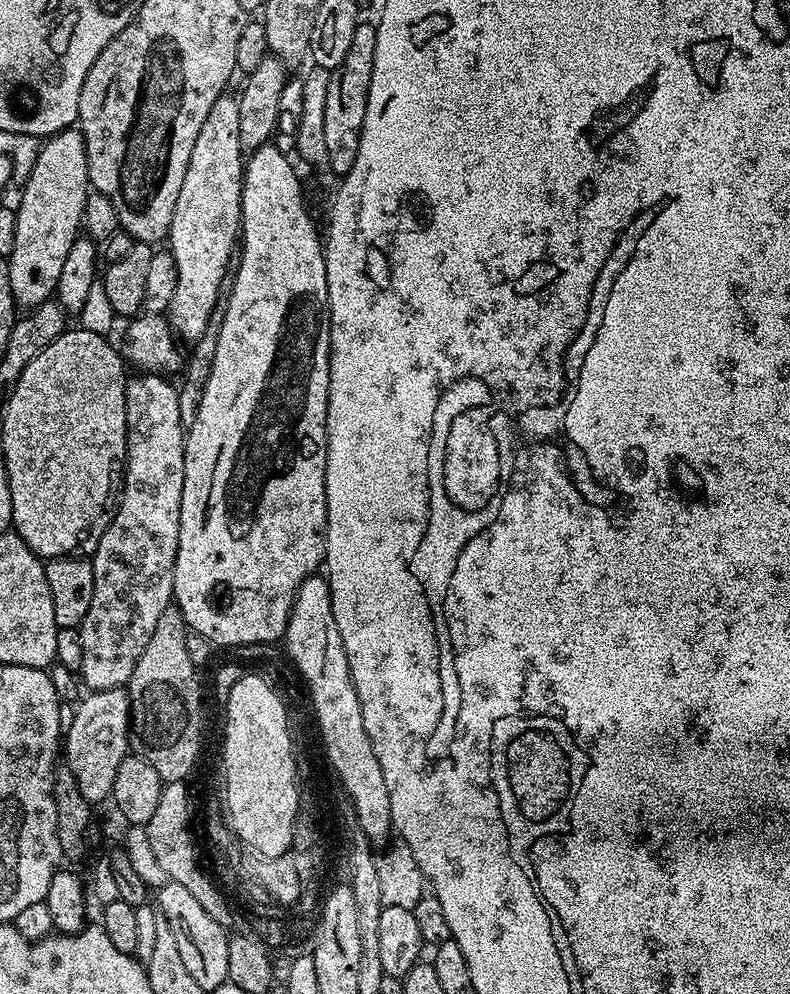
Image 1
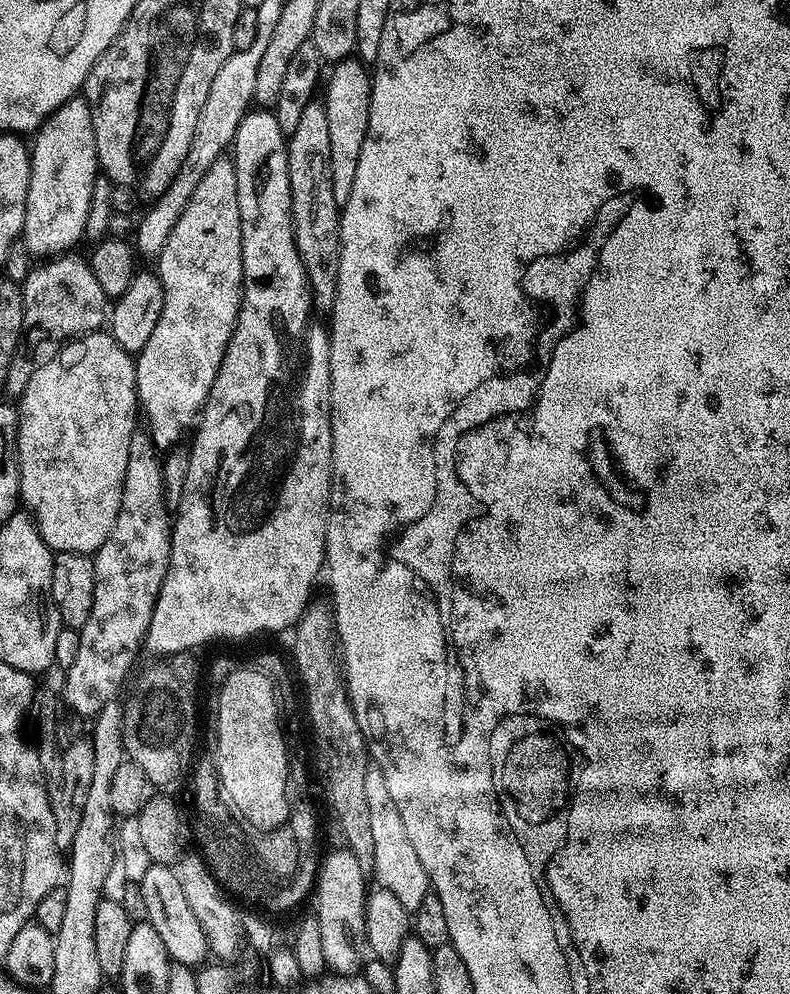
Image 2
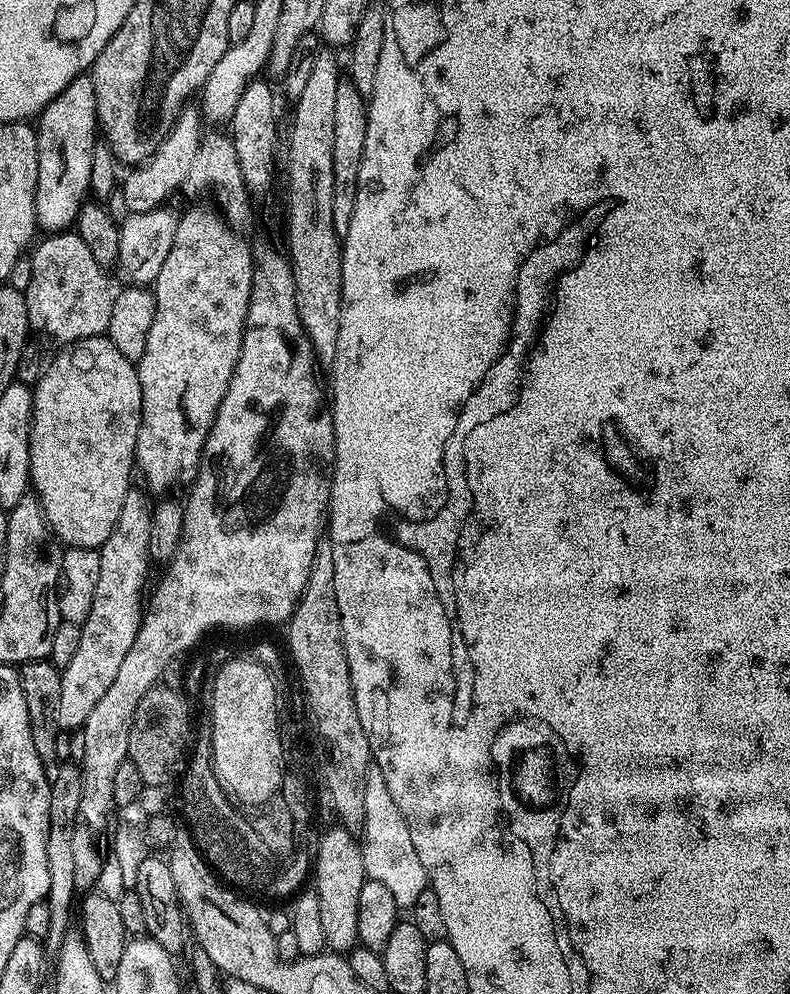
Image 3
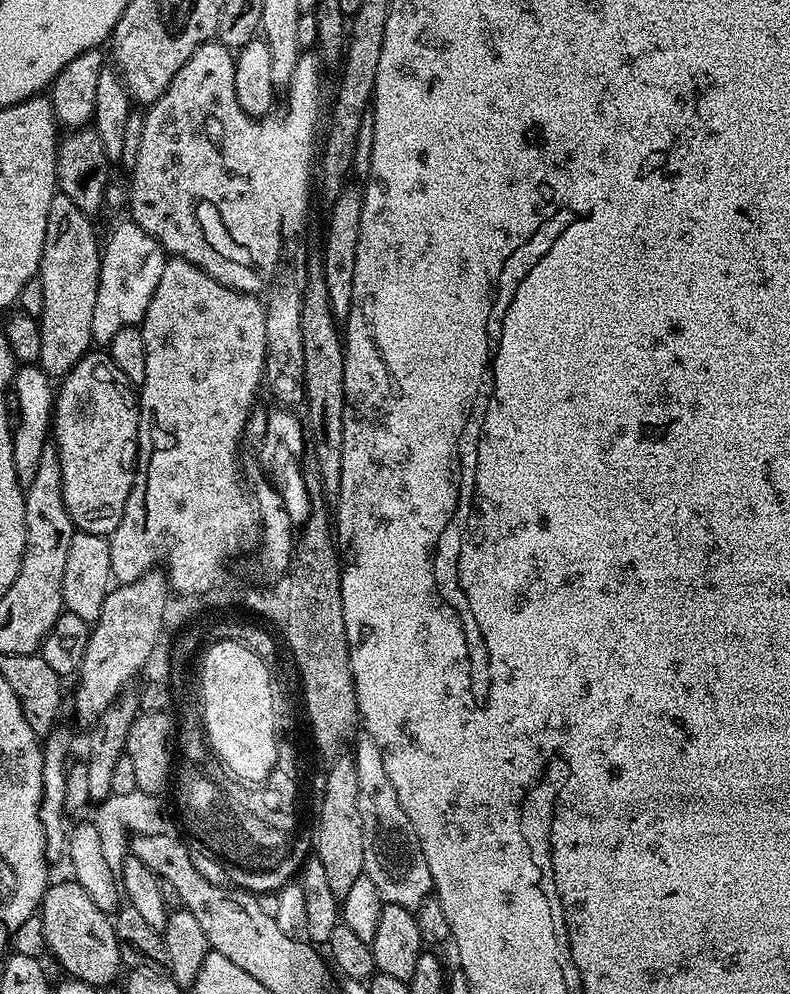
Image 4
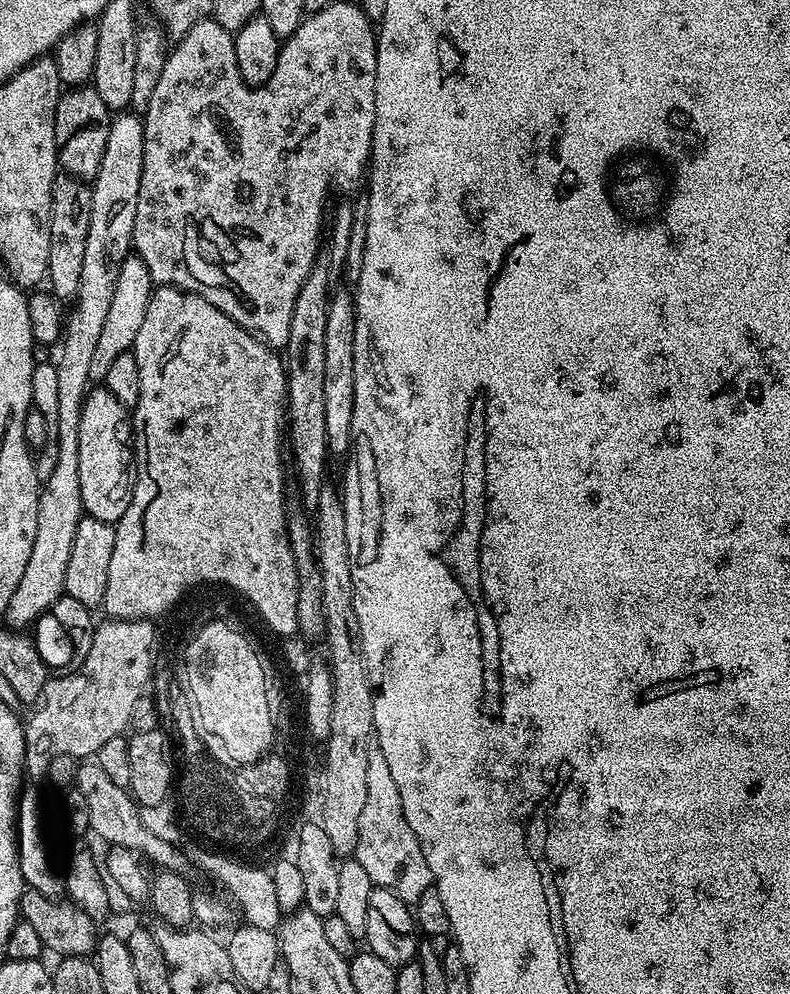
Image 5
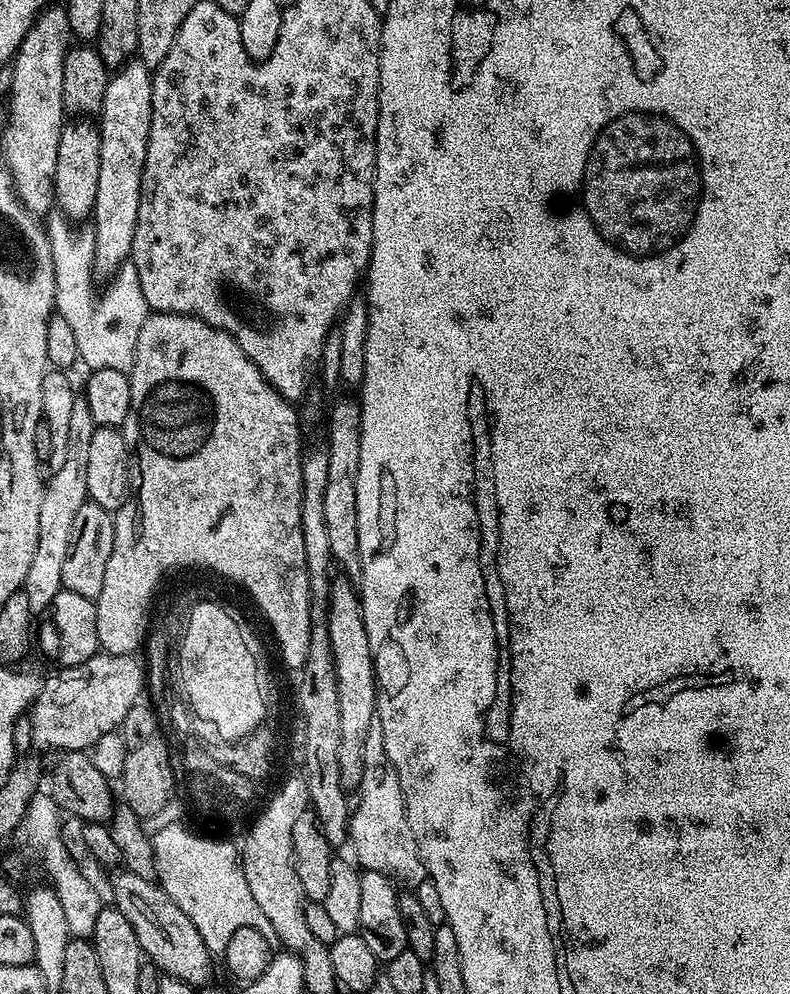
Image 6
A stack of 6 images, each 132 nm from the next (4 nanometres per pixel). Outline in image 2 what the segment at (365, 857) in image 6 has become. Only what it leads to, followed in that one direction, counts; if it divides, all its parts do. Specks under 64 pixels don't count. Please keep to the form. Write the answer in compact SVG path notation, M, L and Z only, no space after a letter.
M369 766L365 770L366 803L370 805L370 831L374 837L374 880L379 887L390 890L398 902L406 906L409 914L418 910L422 898L430 891L428 875L422 870L422 861L406 834L404 823L398 814L398 806L394 806L394 797L386 787L386 778L382 778L382 770Z

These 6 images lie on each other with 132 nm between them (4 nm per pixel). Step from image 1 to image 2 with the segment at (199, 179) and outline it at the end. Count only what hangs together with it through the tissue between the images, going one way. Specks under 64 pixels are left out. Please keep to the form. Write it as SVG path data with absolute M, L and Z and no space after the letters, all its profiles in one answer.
M220 155L190 194L186 210L174 222L166 246L158 257L158 275L164 291L162 315L154 334L135 357L136 399L148 415L148 426L157 449L175 448L184 438L184 430L193 425L208 400L214 378L222 366L236 319L240 313L240 299L244 297L244 271L242 270L242 226L238 210L238 178L235 163L227 155Z

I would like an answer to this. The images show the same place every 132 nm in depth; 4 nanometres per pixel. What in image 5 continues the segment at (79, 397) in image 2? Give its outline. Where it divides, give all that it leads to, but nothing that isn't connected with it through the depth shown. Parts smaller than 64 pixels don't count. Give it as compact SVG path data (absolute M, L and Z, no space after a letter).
M93 387L84 398L82 418L78 422L78 486L85 513L107 524L116 525L130 506L135 485L136 462L129 409L124 408L122 402L118 402L118 398L114 398L108 388Z

